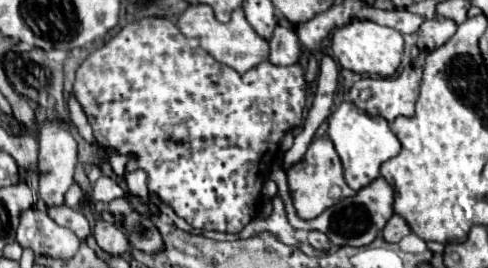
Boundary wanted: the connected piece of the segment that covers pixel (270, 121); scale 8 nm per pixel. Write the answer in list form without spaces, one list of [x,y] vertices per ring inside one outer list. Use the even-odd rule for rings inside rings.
[[[145,17],[139,19],[127,27],[123,27],[109,43],[105,43],[101,49],[93,51],[83,65],[77,69],[77,79],[73,87],[79,103],[83,105],[89,123],[93,127],[93,135],[101,147],[113,147],[121,155],[135,155],[135,159],[129,159],[127,171],[143,169],[147,173],[147,187],[149,191],[157,193],[165,205],[169,205],[179,217],[183,217],[193,229],[205,229],[205,231],[219,231],[219,233],[239,233],[251,219],[257,217],[257,207],[261,205],[261,189],[265,177],[265,165],[275,155],[279,141],[283,135],[299,127],[303,123],[303,109],[305,109],[305,83],[303,83],[303,69],[299,63],[289,67],[277,67],[269,61],[257,65],[255,69],[247,71],[245,75],[239,75],[235,69],[221,65],[215,61],[205,49],[201,49],[197,39],[185,37],[175,23],[171,23],[165,17]]]

